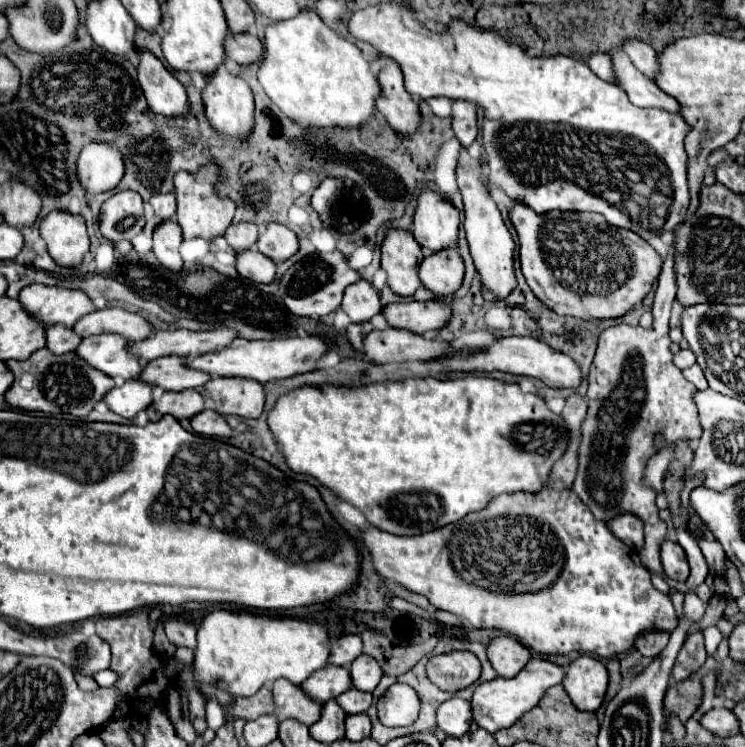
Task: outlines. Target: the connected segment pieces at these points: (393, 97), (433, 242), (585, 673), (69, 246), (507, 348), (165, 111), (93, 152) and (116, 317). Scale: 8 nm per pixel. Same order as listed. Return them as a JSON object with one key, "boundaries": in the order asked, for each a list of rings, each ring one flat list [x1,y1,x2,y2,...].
{"boundaries":[[[380,57,378,63,380,63,378,71,380,95,376,99,376,109,388,119,394,131,414,133,422,117,418,111,418,103,404,89,400,65,394,59,390,61,386,57]],[[424,189,418,197,412,233,416,241,430,251,456,247,460,225,458,215,460,213,450,199,434,193,432,189]],[[582,655,570,663,562,685,580,711,596,711,606,695,608,671,598,659]],[[70,211,48,213,40,223,40,235,46,241,52,259,64,267,80,265,90,247,84,217]],[[504,337,476,355,458,353,458,355,450,355,448,359,438,359,432,363,442,363,448,371,454,371,454,373,458,373,458,371,462,371,462,373,508,371,514,375,528,375,528,377,544,381,548,387,572,387,572,389,576,389,582,383,582,371,574,359,570,359,568,355,564,355,560,351,552,351,552,347,548,347,546,343,540,343,538,339,532,339,532,337]],[[136,49,138,53,138,83,146,95,146,101,150,105,150,109,158,115,168,115,168,117,180,117,180,115,186,115,188,113,188,99,186,99,186,89,184,85,162,65,160,59,156,59,154,53,150,51,140,51]],[[88,143,78,157,78,177,90,193,114,189,124,177,120,151,110,143]],[[106,307,106,309,84,315,74,325,74,331,82,339,106,331,106,333,118,333,130,341,142,341,142,339,150,337,154,327,138,313,132,313,122,307]]]}

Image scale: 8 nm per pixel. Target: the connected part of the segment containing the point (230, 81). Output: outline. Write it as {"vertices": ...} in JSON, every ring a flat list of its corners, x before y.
{"vertices":[[222,63,220,69,216,69,212,75,206,77,206,87,202,89,202,101,206,107,206,117,218,133,228,133,234,139,246,139,246,135,254,125,252,91,244,79,232,75,226,69,226,63]]}

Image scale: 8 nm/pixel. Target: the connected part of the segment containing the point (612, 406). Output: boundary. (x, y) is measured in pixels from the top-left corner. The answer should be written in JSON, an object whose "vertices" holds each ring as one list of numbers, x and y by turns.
{"vertices":[[670,251,658,277,652,327,642,329,620,323,600,335,598,351,588,373,588,417,582,425,582,443,578,453,580,467,572,491,600,521,610,521,622,513,640,517,646,533,646,545,640,551,642,563,650,573,662,575,670,587,686,593,685,582,670,581,662,571,660,543,666,537,666,523,658,517,658,507,654,503,656,491,642,485,646,461,654,455,656,433,662,433,668,441,684,437,698,441,702,433,696,405,692,401,696,387,692,387,692,383,688,383,682,371,672,363,668,319,674,299,676,269,674,253]]}

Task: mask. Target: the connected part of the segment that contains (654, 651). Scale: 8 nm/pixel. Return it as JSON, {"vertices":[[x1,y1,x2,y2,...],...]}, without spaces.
{"vertices":[[648,633,638,637,636,641,636,649,644,655,644,657,656,657,660,655,660,651,666,647,668,643,668,633]]}

